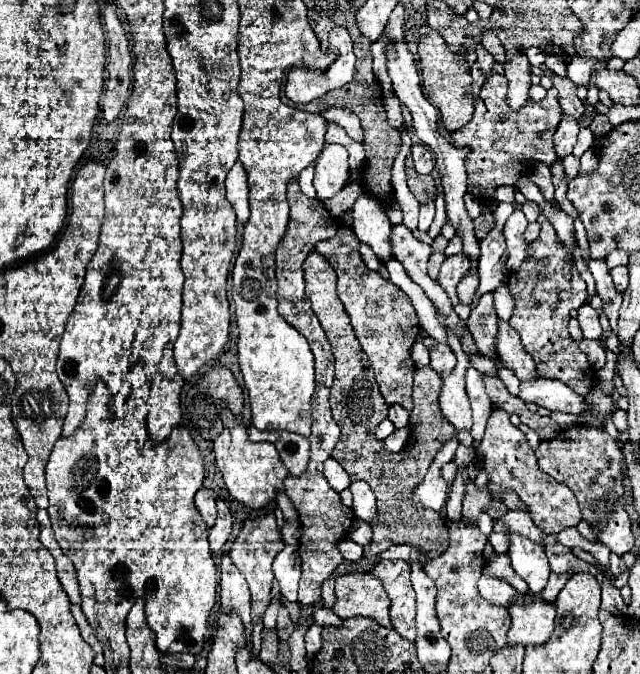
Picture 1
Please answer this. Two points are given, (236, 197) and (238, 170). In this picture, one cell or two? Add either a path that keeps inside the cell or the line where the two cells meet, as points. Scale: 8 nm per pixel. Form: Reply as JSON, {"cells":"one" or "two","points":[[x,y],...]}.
{"cells":"one","points":[[236,184]]}

